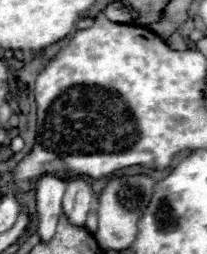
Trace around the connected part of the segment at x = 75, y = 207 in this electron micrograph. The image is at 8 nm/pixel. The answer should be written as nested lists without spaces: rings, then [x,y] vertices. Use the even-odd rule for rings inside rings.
[[[84,178],[68,180],[64,198],[62,198],[62,212],[74,226],[84,226],[86,214],[92,208],[94,190]]]

